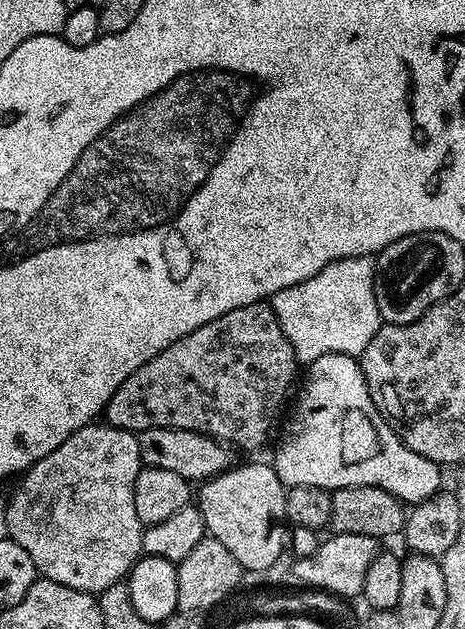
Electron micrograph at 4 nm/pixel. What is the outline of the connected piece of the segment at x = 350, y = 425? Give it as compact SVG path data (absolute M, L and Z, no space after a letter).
M351 354L318 356L299 383L296 411L280 442L274 465L285 487L317 486L329 492L347 486L377 486L405 504L424 502L441 489L441 467L418 456L392 431L372 402L359 361Z

